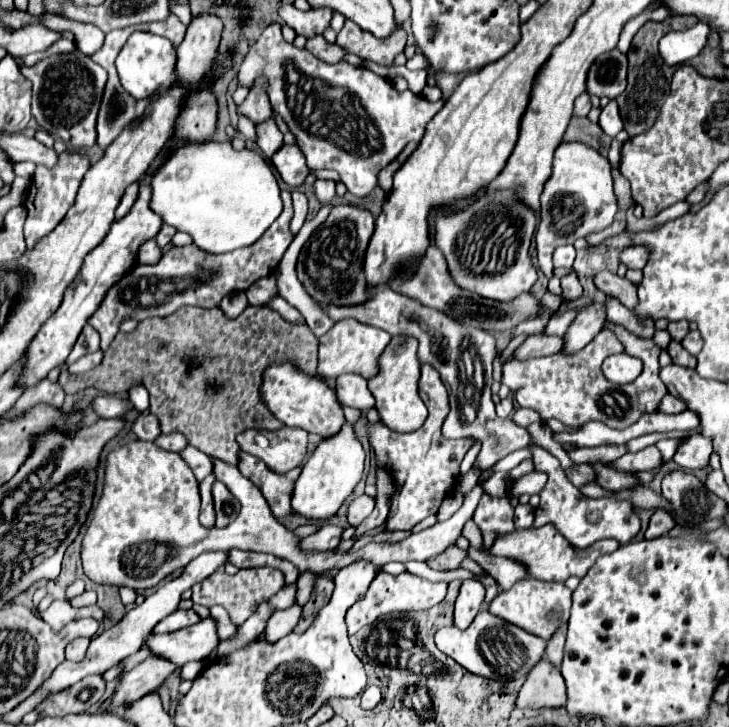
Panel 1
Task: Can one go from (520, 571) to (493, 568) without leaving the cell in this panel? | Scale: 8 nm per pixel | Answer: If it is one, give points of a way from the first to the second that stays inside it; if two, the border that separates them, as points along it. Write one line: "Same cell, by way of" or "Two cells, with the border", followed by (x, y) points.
Same cell, by way of (506, 569)

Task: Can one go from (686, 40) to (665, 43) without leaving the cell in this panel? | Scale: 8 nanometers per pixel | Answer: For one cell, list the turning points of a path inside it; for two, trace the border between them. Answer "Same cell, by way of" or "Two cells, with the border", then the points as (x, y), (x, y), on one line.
Same cell, by way of (676, 47)

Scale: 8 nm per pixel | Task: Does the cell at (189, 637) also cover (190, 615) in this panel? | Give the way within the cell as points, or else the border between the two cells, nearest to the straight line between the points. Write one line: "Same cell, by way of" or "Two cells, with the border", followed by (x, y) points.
Two cells, with the border (153, 633), (161, 634), (177, 632), (178, 630), (193, 626), (201, 620)

